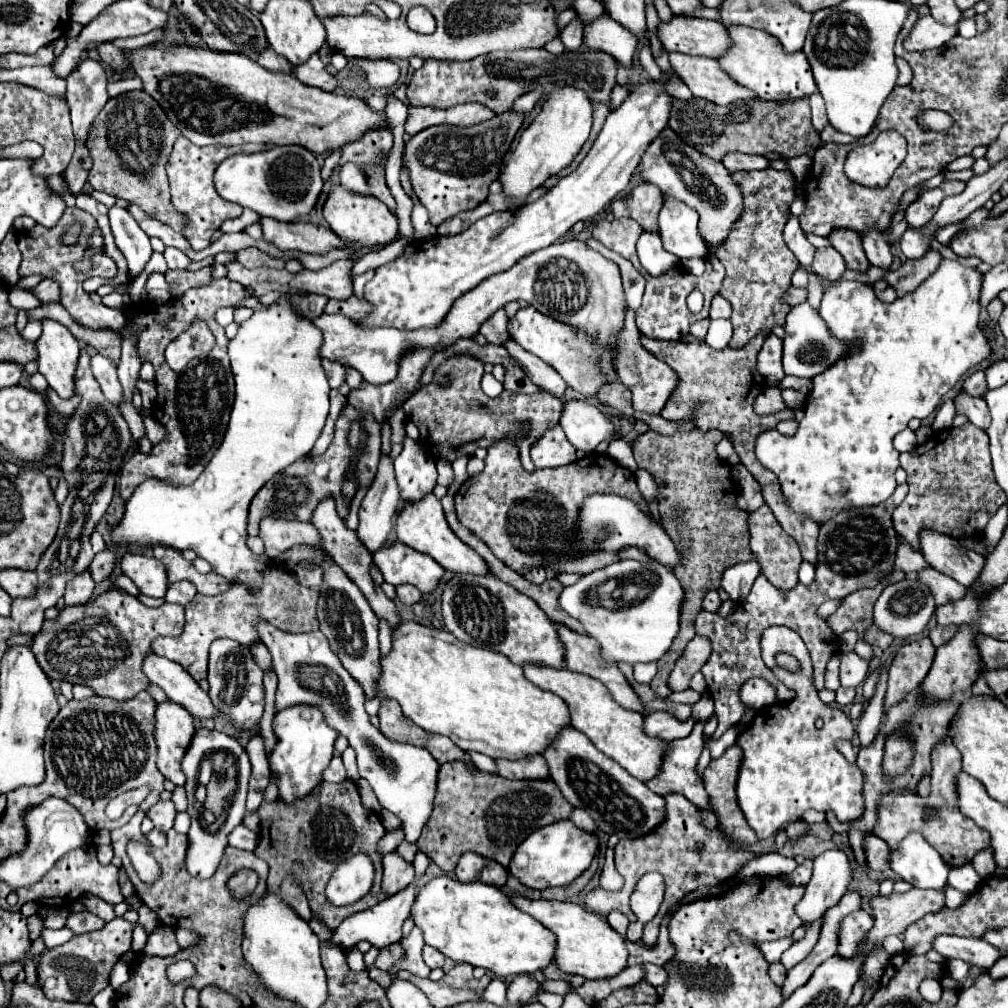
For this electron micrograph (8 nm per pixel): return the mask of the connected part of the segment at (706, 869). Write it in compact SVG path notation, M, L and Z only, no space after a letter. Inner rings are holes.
M670 794L664 800L666 800L666 820L662 822L662 826L656 828L656 832L642 836L642 838L636 838L636 840L618 842L618 846L614 848L616 866L624 878L624 888L620 892L606 892L606 890L598 888L586 896L588 910L592 910L600 916L608 916L610 910L620 910L630 922L636 922L636 916L630 910L630 894L634 892L638 880L644 874L660 872L664 876L664 882L666 882L666 896L664 896L660 912L654 916L654 920L644 924L642 942L646 946L656 944L660 920L664 918L664 914L668 912L668 908L674 902L682 900L686 894L696 892L702 886L714 888L714 886L720 886L720 884L732 880L738 874L738 870L748 860L752 860L756 856L756 852L752 848L744 848L744 846L738 846L738 844L726 840L726 836L718 828L708 830L700 818L700 810L684 796Z

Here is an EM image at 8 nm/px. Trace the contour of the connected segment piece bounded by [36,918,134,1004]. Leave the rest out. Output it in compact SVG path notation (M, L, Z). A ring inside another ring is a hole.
M114 918L98 932L80 934L58 948L44 950L36 960L40 964L38 982L42 984L46 998L90 1004L92 998L108 986L108 976L114 962L118 962L130 950L132 930L134 926L130 922L124 918Z

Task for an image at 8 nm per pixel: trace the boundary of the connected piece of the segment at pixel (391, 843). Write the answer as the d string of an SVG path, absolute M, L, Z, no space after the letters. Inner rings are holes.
M394 830L394 832L386 832L386 836L380 840L378 848L380 848L380 854L386 854L386 852L392 852L396 850L396 846L400 846L400 842L404 840L404 830Z

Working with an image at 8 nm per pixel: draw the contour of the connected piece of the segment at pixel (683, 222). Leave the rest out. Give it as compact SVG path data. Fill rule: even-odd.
M664 196L658 234L666 250L678 258L706 258L708 254L704 240L698 236L698 212L676 198Z

